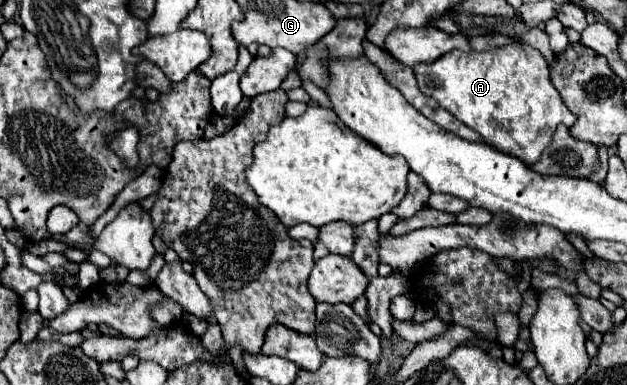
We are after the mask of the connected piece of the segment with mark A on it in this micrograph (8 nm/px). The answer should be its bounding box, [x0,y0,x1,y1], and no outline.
[413,44,577,166]

